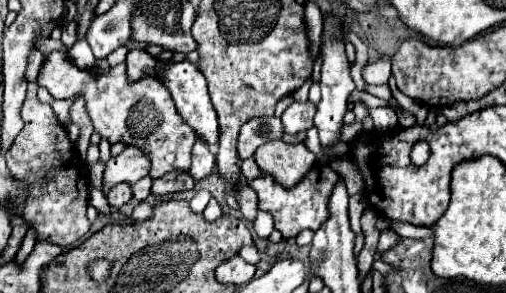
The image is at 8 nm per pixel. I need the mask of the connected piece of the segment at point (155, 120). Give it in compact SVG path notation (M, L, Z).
M51 52L45 56L37 84L45 86L53 98L83 98L93 128L101 138L109 140L111 144L125 142L139 146L151 156L151 178L161 178L171 170L189 170L195 132L191 132L191 126L183 124L169 90L159 80L143 78L129 84L125 64L111 68L107 74L99 74L95 70L77 68L63 52Z

